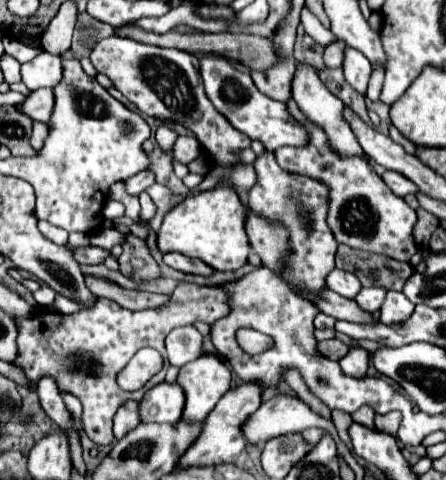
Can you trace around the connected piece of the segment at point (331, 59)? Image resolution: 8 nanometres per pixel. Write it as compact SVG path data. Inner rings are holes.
M342 39L332 41L332 43L324 49L324 61L326 61L326 65L328 65L328 67L342 67L344 49L346 49L346 43L344 43Z

